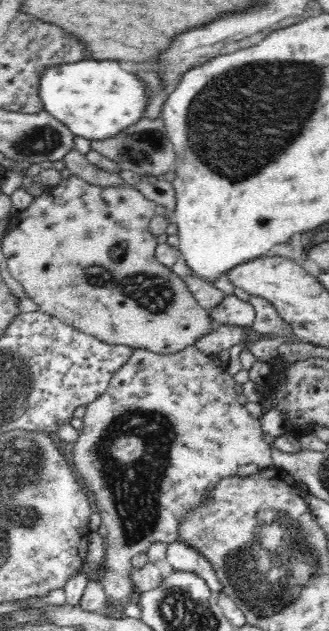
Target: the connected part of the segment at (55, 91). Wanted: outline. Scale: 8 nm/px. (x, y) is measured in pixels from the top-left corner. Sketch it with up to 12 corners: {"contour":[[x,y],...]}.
{"contour":[[117,60],[40,67],[36,97],[75,136],[138,121],[145,89]]}

